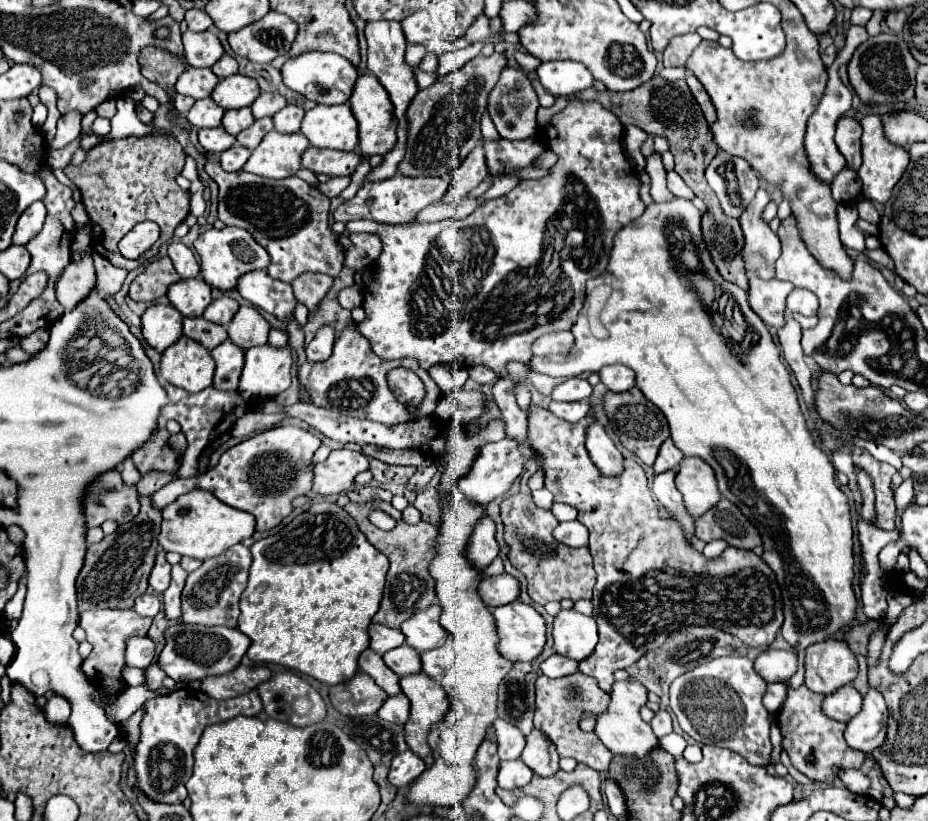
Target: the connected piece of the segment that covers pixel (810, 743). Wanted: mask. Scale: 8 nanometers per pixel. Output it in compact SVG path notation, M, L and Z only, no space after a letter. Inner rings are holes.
M804 684L800 688L788 686L786 700L776 712L776 722L782 732L782 748L788 752L792 766L806 774L810 780L832 782L838 778L838 770L858 770L864 762L864 754L846 744L844 722L832 720L822 714L822 698L824 694L814 694L812 690L806 690Z

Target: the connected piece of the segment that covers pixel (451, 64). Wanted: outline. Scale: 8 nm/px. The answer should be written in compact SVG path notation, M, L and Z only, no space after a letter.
M474 42L474 44L466 46L466 48L462 48L462 50L454 50L454 52L442 54L438 58L438 76L442 78L442 76L446 76L446 74L450 74L454 70L460 70L466 62L474 60L480 54L480 50L482 50L484 44L486 42Z

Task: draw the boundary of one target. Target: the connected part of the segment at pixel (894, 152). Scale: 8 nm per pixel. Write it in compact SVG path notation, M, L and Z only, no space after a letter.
M868 114L860 120L862 124L862 136L861 136L861 153L862 164L858 170L858 176L860 176L860 182L862 182L862 192L866 198L870 200L876 200L876 202L886 202L892 194L892 188L896 186L896 182L900 180L902 172L906 170L908 166L908 150L902 148L902 146L896 146L892 142L886 140L884 132L882 132L882 120L878 114Z

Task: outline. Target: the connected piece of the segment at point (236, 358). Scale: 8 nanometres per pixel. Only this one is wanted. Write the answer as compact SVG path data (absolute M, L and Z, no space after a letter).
M230 340L218 344L212 352L216 362L214 388L216 390L238 390L238 380L244 366L244 350L234 346Z

